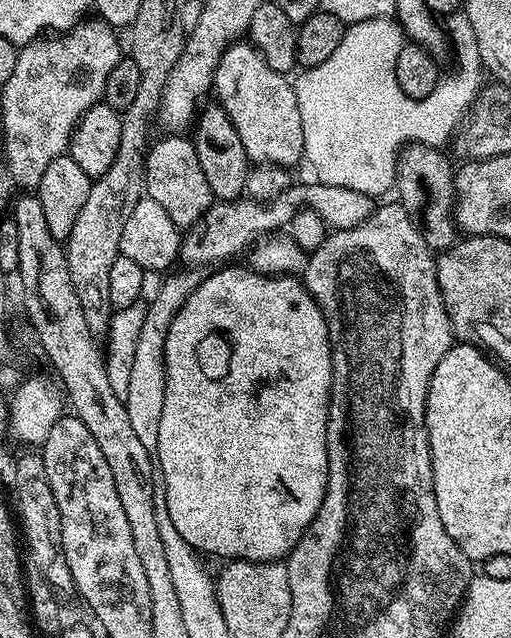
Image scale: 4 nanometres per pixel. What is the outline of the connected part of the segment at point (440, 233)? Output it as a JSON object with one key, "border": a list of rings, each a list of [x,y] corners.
{"border":[[[410,144],[398,156],[395,182],[395,193],[401,196],[398,197],[399,204],[409,212],[423,239],[434,251],[449,249],[459,240],[459,226],[455,216],[455,165],[441,153],[444,152],[432,145]]]}

